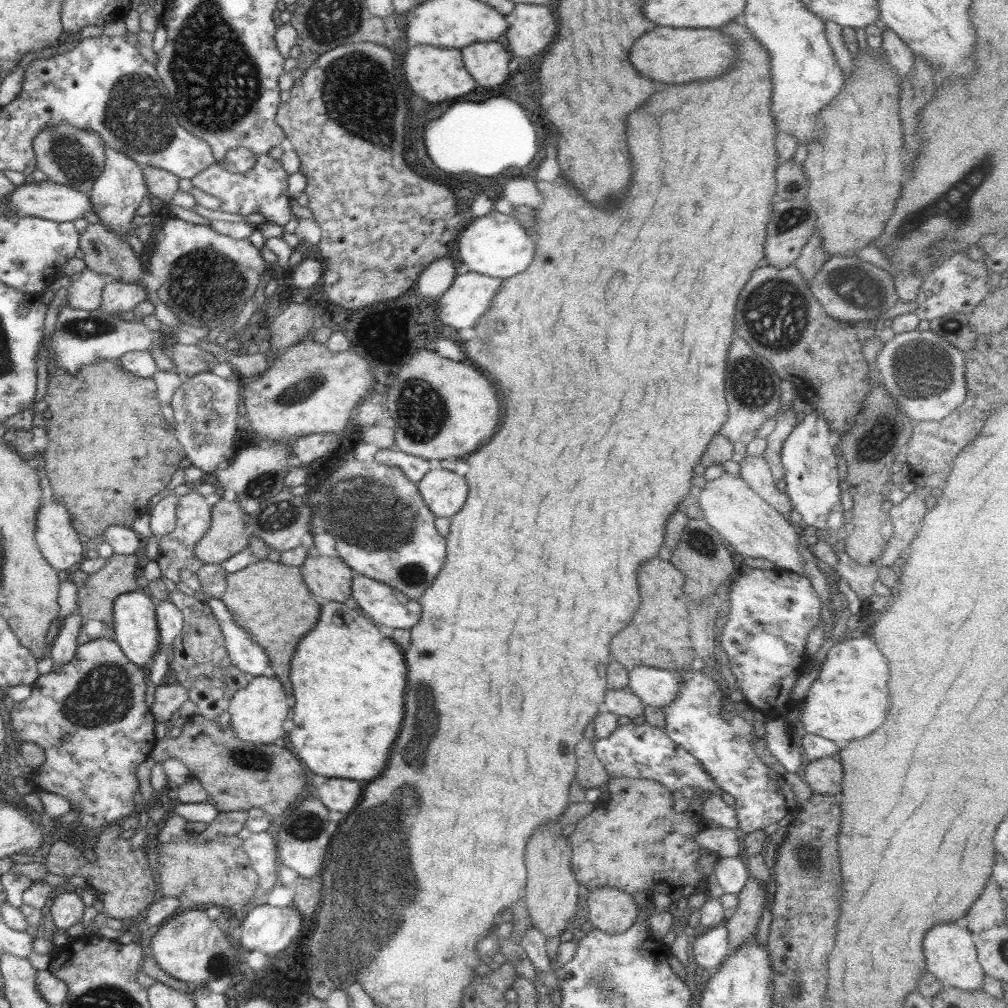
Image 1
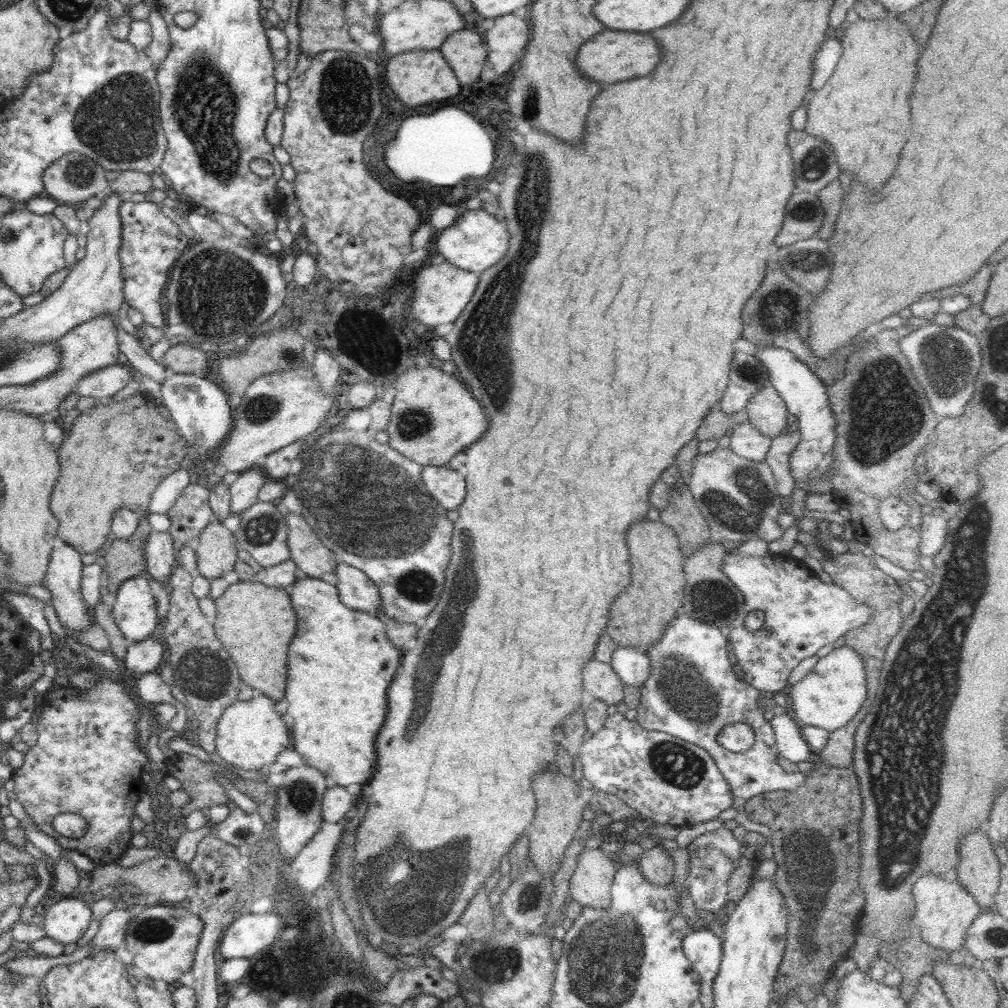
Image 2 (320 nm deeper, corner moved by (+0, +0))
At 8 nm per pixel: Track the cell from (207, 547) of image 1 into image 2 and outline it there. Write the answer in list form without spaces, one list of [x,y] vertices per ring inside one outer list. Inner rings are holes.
[[[214,520],[204,528],[195,548],[199,574],[214,579],[230,572],[239,559],[237,550],[235,536],[222,521]]]

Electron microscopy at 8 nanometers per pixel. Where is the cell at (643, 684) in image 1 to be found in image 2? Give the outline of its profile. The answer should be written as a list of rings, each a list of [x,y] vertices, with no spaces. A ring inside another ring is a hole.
[[[616,647],[610,663],[624,683],[638,688],[648,680],[651,671],[648,655],[634,647]]]

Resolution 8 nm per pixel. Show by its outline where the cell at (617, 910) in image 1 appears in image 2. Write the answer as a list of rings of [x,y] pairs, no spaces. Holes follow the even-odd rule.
[[[599,848],[583,852],[570,878],[569,896],[582,907],[607,909],[611,903],[612,880],[618,865]]]

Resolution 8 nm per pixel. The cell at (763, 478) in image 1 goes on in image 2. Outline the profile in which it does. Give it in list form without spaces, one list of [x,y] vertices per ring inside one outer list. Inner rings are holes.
[[[737,422],[730,434],[729,447],[745,459],[762,462],[771,447],[771,438],[760,434],[751,423]]]

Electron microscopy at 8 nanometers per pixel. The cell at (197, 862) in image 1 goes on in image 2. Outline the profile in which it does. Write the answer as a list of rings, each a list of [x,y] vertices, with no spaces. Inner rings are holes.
[[[156,856],[131,868],[121,868],[121,877],[128,882],[131,889],[142,890],[144,896],[152,894],[164,899],[165,903],[174,903],[184,900],[187,892],[196,884],[188,864],[176,859],[174,856]]]

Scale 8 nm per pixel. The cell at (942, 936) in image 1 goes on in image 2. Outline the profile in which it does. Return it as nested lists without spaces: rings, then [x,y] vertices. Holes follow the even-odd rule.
[[[924,874],[926,878],[918,878],[912,886],[912,896],[916,900],[914,923],[921,928],[920,934],[926,944],[938,948],[946,954],[955,950],[958,952],[965,946],[966,929],[969,924],[982,912],[976,899],[968,894],[964,887],[958,884],[956,878],[942,880],[936,874]]]

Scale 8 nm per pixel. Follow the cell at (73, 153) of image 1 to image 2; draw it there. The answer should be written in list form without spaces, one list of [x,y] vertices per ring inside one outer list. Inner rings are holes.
[[[76,152],[55,160],[42,175],[43,195],[56,202],[79,207],[88,198],[102,197],[109,184],[105,169]]]

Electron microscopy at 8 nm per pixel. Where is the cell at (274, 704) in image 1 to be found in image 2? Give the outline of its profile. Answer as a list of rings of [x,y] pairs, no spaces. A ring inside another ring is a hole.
[[[256,693],[250,700],[238,700],[232,706],[228,706],[222,713],[217,724],[215,736],[215,752],[227,764],[233,764],[244,770],[261,771],[266,765],[270,765],[292,740],[281,714],[274,710],[274,703],[267,695]]]

